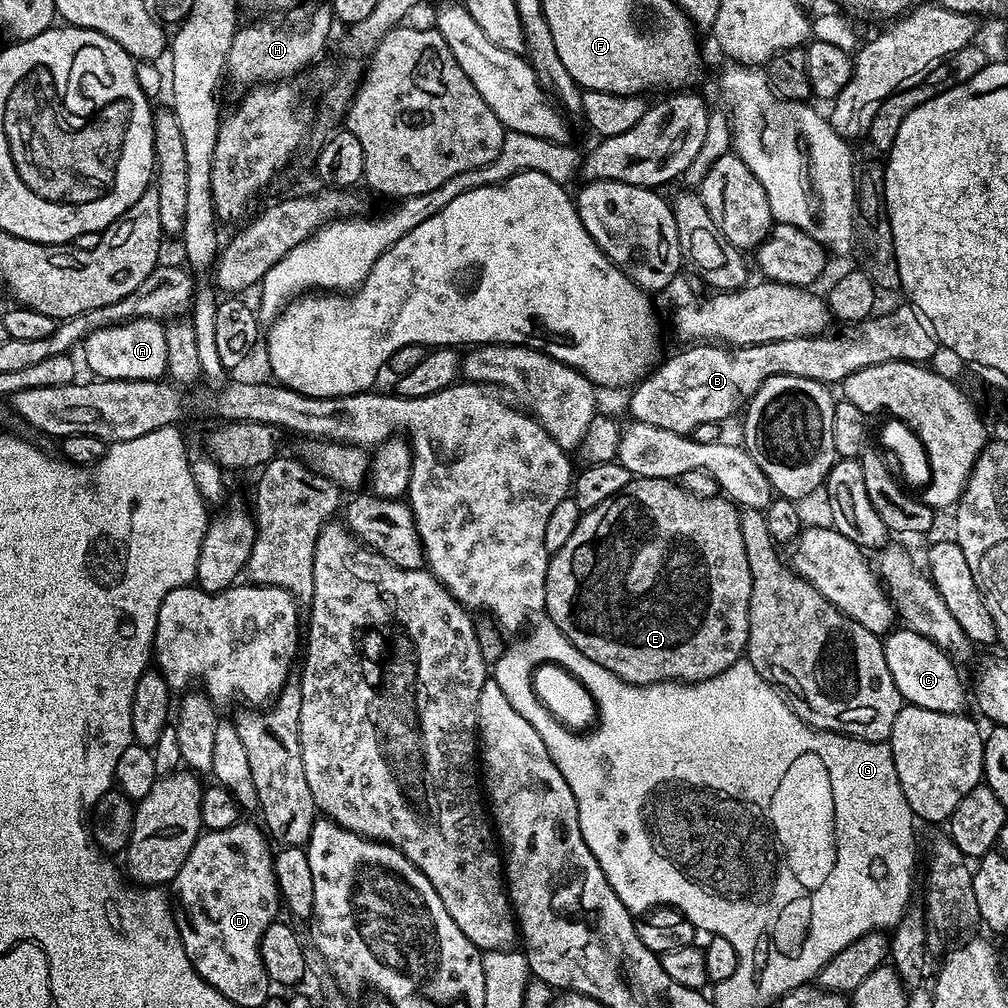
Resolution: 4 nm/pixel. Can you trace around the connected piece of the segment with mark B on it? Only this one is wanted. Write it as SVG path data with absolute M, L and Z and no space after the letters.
M900 302L890 313L877 315L855 325L854 332L856 336L832 336L833 334L799 336L786 338L782 342L749 344L733 348L717 346L712 342L693 343L685 347L688 348L685 352L670 357L668 361L665 359L659 366L653 367L651 372L631 389L632 397L628 400L628 408L632 411L631 419L646 422L646 426L660 426L662 430L674 430L680 436L692 436L695 428L700 428L703 424L716 424L719 420L726 419L736 407L737 409L741 407L745 398L750 398L760 389L764 380L775 376L810 378L819 384L836 386L859 368L874 366L887 360L931 361L928 359L935 354L936 348L941 347L935 330L907 302Z

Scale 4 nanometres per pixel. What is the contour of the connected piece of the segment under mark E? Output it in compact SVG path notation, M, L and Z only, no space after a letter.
M641 476L635 477L613 498L613 500L608 501L606 507L599 514L595 511L583 513L578 522L578 526L574 526L574 534L570 534L570 538L563 544L562 550L551 553L548 569L546 570L546 598L544 599L543 607L547 619L552 620L554 626L558 626L558 630L562 630L564 637L566 637L583 656L590 658L590 662L598 662L598 666L610 670L618 678L622 678L627 684L661 684L667 680L679 680L686 684L697 684L700 680L714 678L718 674L722 674L722 670L734 666L734 662L745 655L748 646L748 627L750 626L748 607L750 606L750 586L752 585L752 579L750 578L750 562L746 562L746 542L742 540L742 522L740 521L740 514L741 509L737 507L733 501L725 498L723 495L700 497L692 492L688 492L687 489L677 483L676 480L642 478Z

